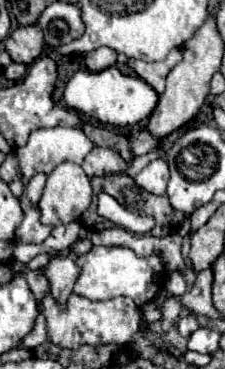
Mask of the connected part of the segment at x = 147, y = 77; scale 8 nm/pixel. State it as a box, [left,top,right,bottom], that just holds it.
[128,48,182,94]

